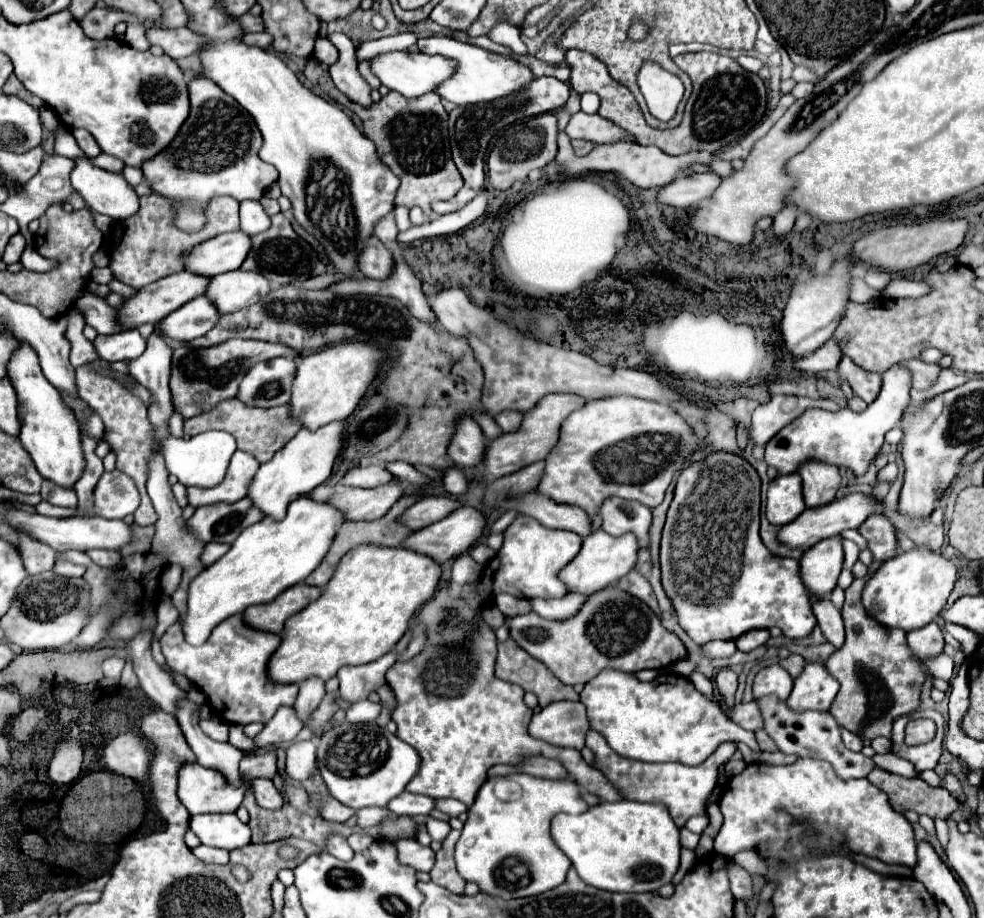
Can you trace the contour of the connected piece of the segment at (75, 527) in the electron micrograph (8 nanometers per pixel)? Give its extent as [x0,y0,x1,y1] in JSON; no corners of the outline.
[5,504,131,554]

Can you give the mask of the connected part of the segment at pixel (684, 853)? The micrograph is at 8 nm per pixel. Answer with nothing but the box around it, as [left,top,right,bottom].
[673,848,695,884]

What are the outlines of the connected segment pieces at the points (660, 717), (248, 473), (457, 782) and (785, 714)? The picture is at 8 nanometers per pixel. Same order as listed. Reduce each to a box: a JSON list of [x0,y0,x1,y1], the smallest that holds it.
[[579,670,759,764],[187,450,259,508],[387,620,621,806],[755,696,873,780]]

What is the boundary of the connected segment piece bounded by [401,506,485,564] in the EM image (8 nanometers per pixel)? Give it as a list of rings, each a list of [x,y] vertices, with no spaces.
[[[461,506],[461,508],[453,510],[449,516],[445,516],[443,520],[409,534],[401,542],[401,546],[407,548],[407,550],[413,550],[417,554],[425,554],[425,556],[429,556],[429,558],[433,558],[435,562],[441,564],[449,558],[455,558],[455,556],[467,552],[471,548],[471,544],[481,536],[483,526],[485,526],[485,518],[481,516],[481,512],[477,512],[475,508],[469,508],[469,506]]]

